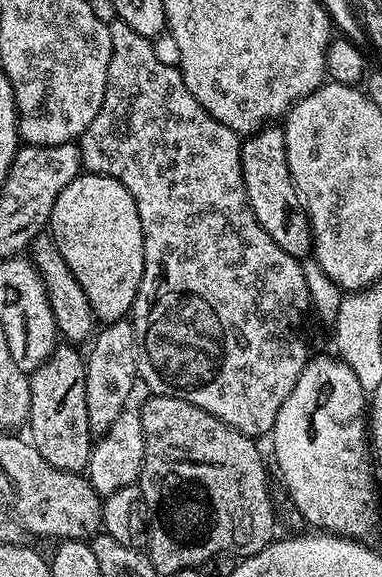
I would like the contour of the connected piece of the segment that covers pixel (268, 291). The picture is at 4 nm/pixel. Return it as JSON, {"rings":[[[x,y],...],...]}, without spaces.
{"rings":[[[117,18],[109,21],[112,34],[112,62],[108,62],[108,86],[104,90],[104,102],[100,106],[100,114],[92,118],[88,130],[77,141],[78,152],[82,155],[82,167],[87,173],[96,176],[116,178],[132,194],[136,202],[136,210],[140,214],[140,226],[144,238],[144,274],[140,278],[138,293],[134,299],[132,319],[136,330],[136,346],[138,347],[138,374],[141,383],[150,387],[149,391],[156,396],[180,398],[218,420],[222,420],[230,428],[242,432],[245,436],[259,438],[273,433],[276,414],[280,414],[280,406],[284,406],[284,398],[292,394],[292,386],[300,378],[308,359],[306,353],[306,336],[302,333],[302,323],[306,320],[306,312],[311,311],[308,282],[304,278],[299,257],[284,254],[268,234],[256,222],[249,204],[246,203],[244,178],[242,177],[242,140],[239,133],[234,132],[224,122],[216,122],[212,114],[208,114],[196,102],[192,90],[184,86],[181,71],[173,63],[165,64],[154,53],[154,48],[147,37],[136,34],[132,26],[128,26]]]}

